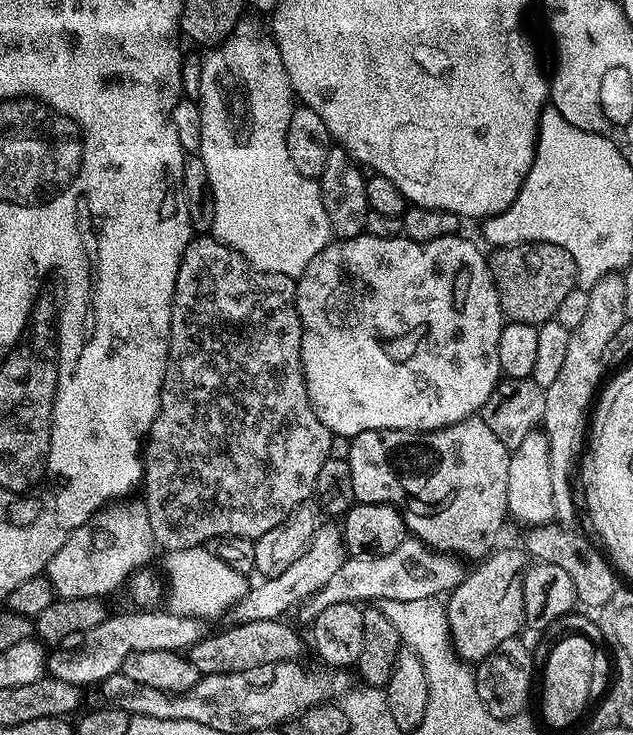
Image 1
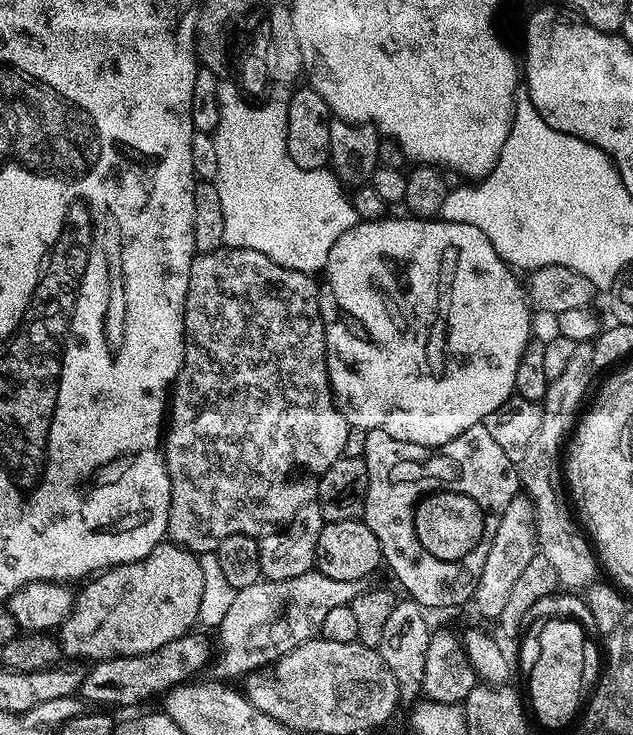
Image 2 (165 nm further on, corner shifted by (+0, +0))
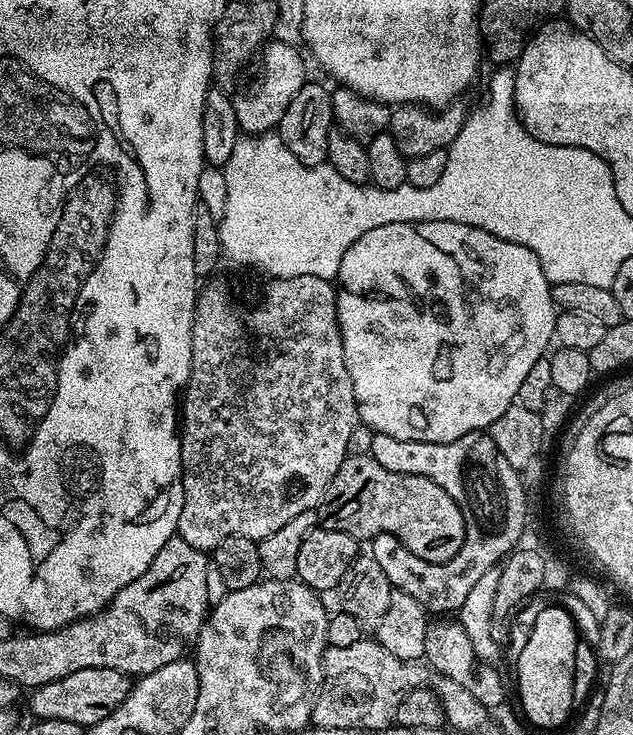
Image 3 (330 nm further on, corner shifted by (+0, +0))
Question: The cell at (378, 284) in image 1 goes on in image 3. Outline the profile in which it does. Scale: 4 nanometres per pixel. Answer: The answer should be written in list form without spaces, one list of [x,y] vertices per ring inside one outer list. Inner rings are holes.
[[[433,220],[417,224],[390,222],[386,226],[376,226],[374,230],[362,234],[362,238],[358,238],[358,242],[354,242],[350,250],[346,250],[336,280],[339,288],[336,294],[336,313],[346,354],[346,370],[350,374],[350,382],[354,382],[354,398],[360,423],[370,426],[375,433],[390,434],[390,438],[441,444],[454,442],[471,432],[487,430],[511,404],[516,403],[518,386],[522,386],[522,381],[534,362],[545,359],[549,351],[548,343],[551,345],[556,335],[558,309],[552,301],[553,285],[548,283],[534,250],[518,246],[516,242],[506,242],[478,226]]]

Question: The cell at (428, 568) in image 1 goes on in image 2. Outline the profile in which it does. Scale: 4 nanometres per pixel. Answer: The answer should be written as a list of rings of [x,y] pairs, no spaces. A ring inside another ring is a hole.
[[[318,571],[298,574],[298,578],[285,580],[260,579],[254,586],[235,589],[235,596],[226,616],[218,623],[220,630],[220,644],[218,640],[218,659],[215,661],[215,675],[221,681],[232,682],[235,676],[247,677],[250,672],[257,672],[267,664],[274,664],[278,657],[286,655],[290,650],[302,646],[302,642],[317,639],[322,621],[326,614],[343,604],[351,604],[353,598],[365,591],[363,580],[354,582],[338,582],[338,578],[326,578],[326,574]]]

